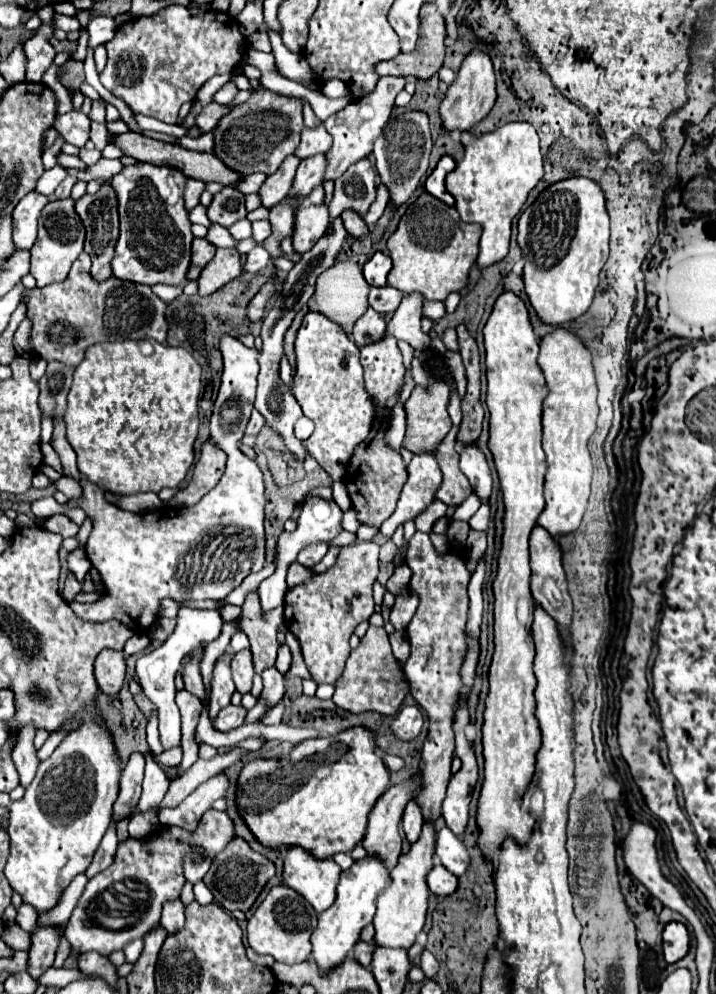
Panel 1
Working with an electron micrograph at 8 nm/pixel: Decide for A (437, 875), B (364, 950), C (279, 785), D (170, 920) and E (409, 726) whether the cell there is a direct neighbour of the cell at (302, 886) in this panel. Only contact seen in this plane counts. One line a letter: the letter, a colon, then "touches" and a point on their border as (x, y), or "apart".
A: apart
B: apart
C: touches (307, 849)
D: apart
E: apart

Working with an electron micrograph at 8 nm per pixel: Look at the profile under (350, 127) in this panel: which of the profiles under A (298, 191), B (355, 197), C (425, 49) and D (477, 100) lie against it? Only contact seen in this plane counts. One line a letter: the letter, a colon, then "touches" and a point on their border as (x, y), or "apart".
A: touches (325, 166)
B: touches (348, 166)
C: touches (392, 75)
D: apart

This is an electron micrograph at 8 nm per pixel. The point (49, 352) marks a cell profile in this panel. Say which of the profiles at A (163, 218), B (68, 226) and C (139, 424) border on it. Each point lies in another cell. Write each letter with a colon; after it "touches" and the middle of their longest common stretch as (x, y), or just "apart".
A: touches (131, 281)
B: touches (65, 277)
C: touches (117, 341)

